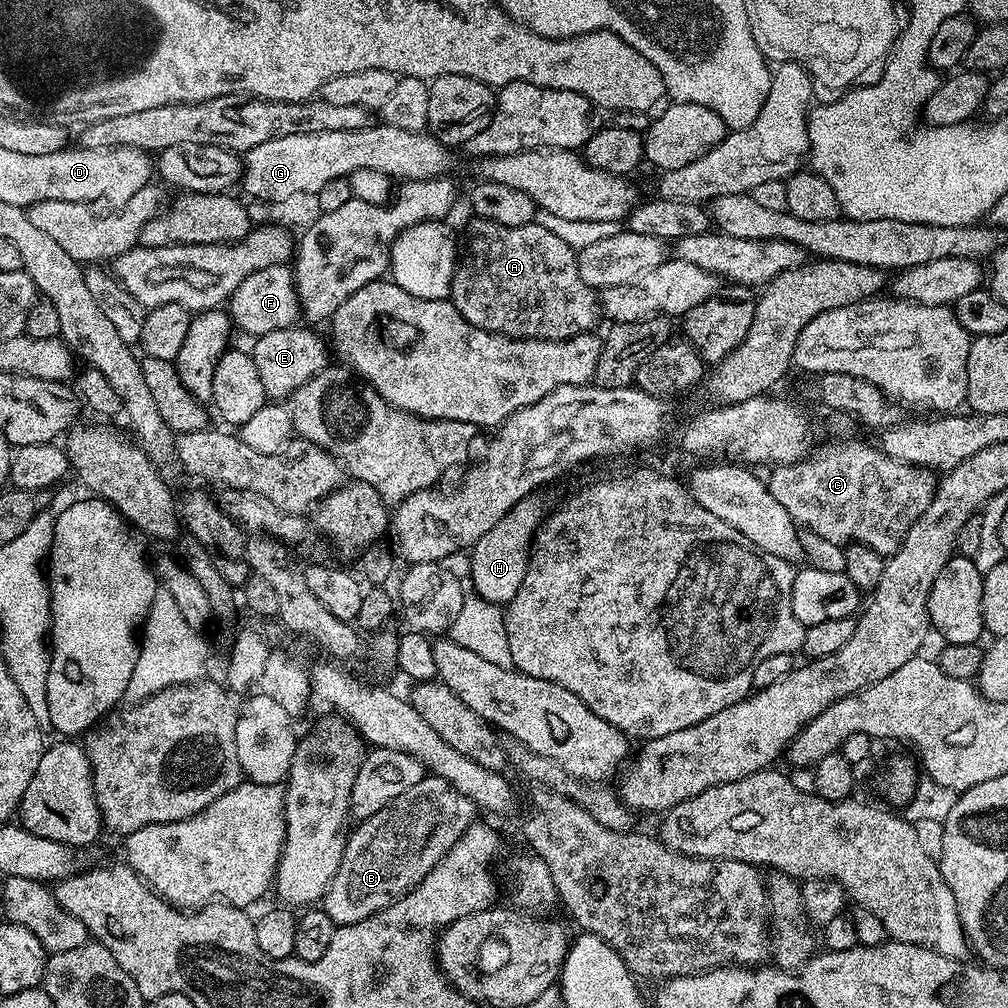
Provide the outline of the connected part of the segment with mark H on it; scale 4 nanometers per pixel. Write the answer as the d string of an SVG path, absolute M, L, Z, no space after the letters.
M533 494L522 498L522 502L514 505L508 513L478 542L472 545L470 555L472 555L472 588L475 595L480 596L486 602L501 606L511 605L514 594L522 586L522 578L526 578L528 569L528 559L532 556L532 546L540 525L546 519L544 504L539 500L539 495Z

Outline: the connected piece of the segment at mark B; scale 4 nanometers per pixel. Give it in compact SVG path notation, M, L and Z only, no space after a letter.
M433 774L425 775L423 780L419 780L406 794L398 794L394 802L390 802L378 814L370 818L359 821L355 825L356 829L351 829L347 837L342 862L330 882L328 891L322 897L322 907L326 914L339 926L342 924L357 924L390 906L398 897L405 896L413 888L417 888L438 866L438 862L447 854L450 849L462 838L462 834L477 819L478 808L472 803L469 797L459 793L450 784Z

